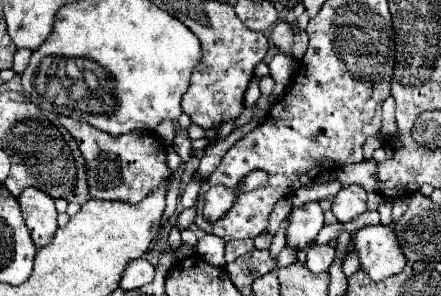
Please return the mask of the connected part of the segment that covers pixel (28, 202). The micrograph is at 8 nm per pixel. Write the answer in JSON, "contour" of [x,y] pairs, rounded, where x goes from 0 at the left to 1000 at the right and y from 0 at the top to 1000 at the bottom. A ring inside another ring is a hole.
{"contour":[[[57,635],[39,676],[75,824],[84,838],[107,831],[129,777],[129,709],[120,669],[84,635]]]}

